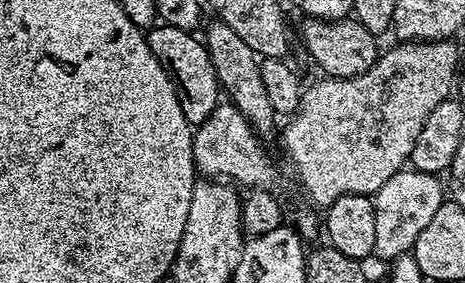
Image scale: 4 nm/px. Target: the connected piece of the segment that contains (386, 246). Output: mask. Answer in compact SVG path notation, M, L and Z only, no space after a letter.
M404 170L393 174L381 190L373 194L375 201L375 217L377 218L377 242L374 255L380 256L384 262L396 260L401 254L411 252L417 242L417 234L429 226L433 214L443 205L445 199L445 184L438 175L430 172Z

